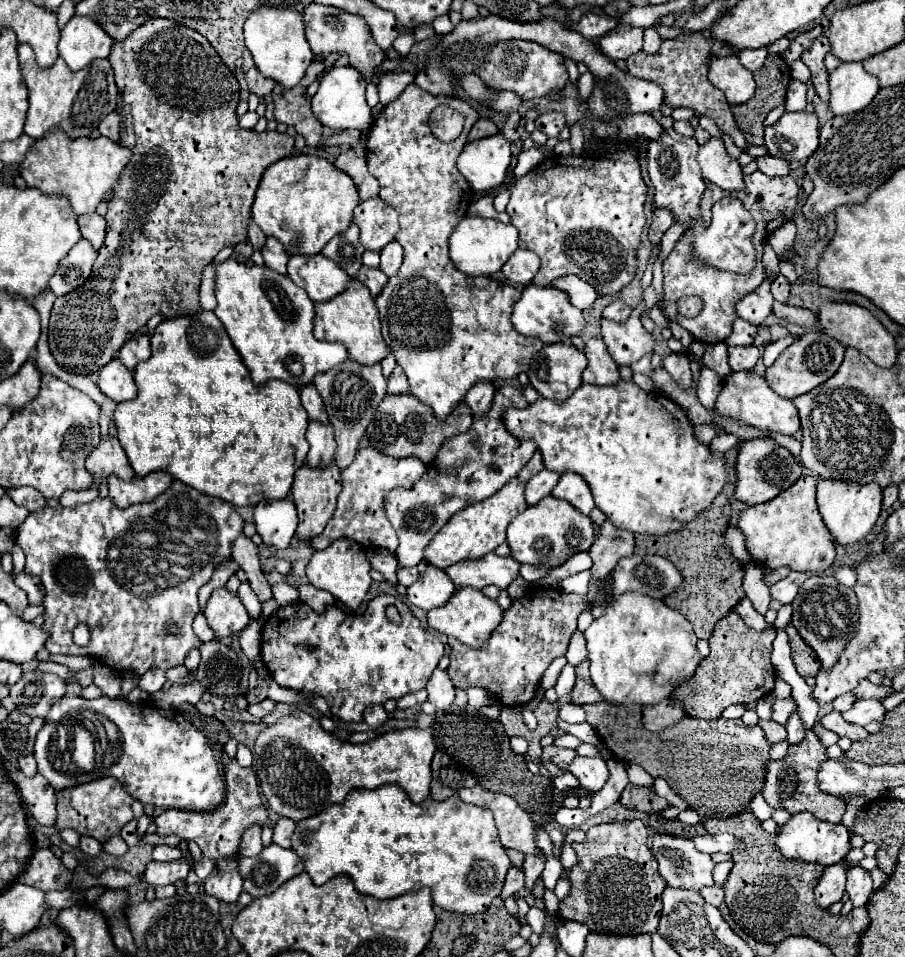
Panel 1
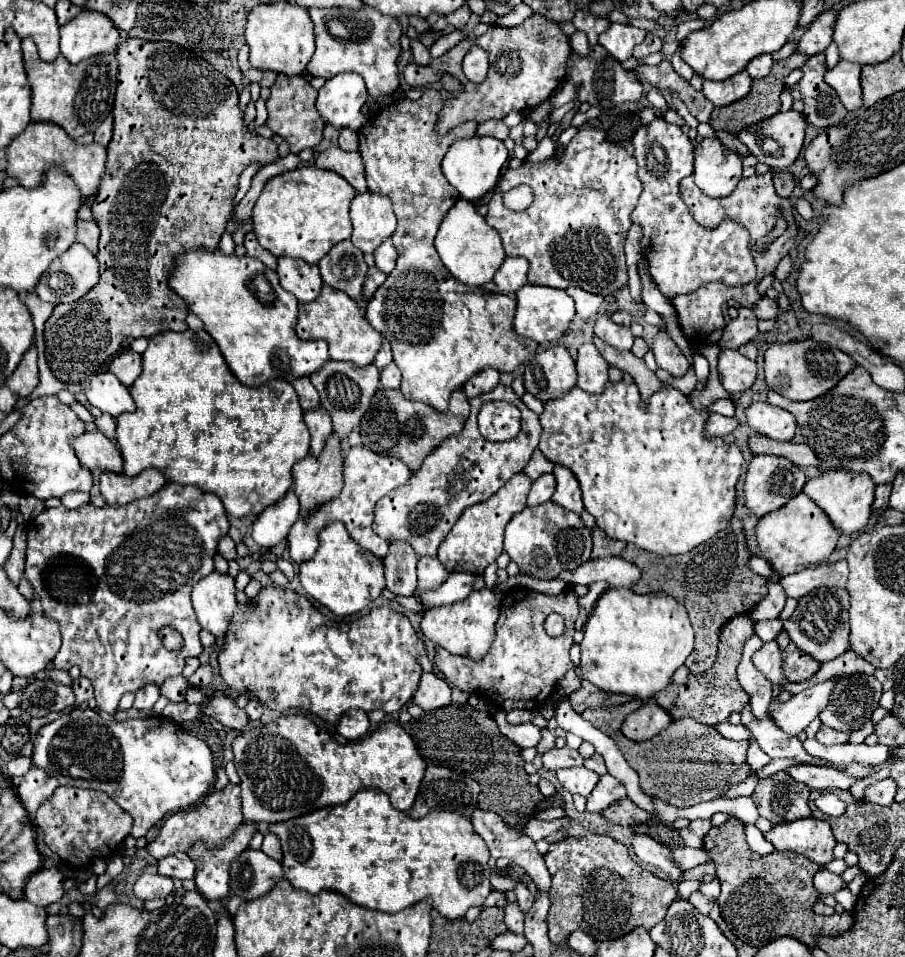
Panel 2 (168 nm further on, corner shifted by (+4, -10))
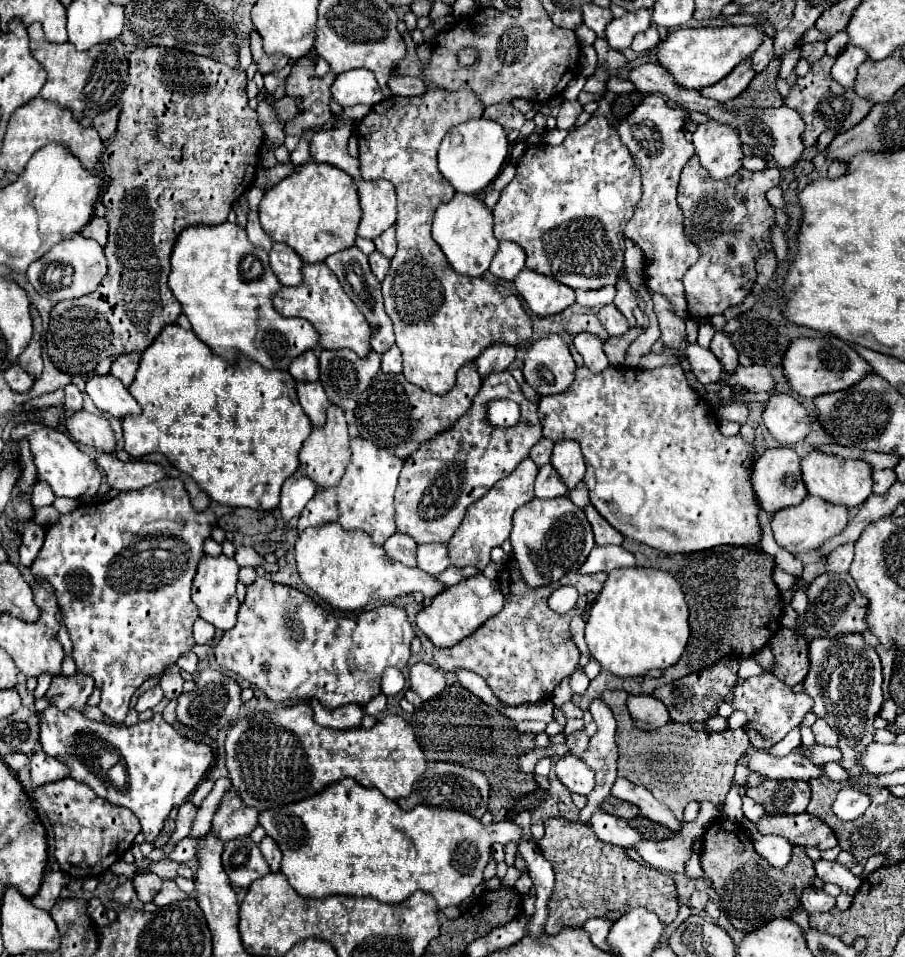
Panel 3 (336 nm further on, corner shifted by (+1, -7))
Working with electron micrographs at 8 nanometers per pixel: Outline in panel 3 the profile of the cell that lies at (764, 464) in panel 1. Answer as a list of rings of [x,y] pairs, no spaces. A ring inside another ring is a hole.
[[[789,447],[767,449],[755,461],[755,465],[753,465],[753,485],[755,485],[755,493],[757,493],[759,503],[767,513],[775,513],[783,507],[799,505],[807,497],[807,489],[805,489],[805,483],[801,479],[799,463],[801,463],[799,455]]]

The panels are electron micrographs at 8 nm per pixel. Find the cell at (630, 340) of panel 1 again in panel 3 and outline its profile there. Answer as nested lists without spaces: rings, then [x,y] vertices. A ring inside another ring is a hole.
[[[611,303],[611,305],[605,305],[599,309],[599,319],[603,323],[603,327],[607,329],[609,335],[623,335],[629,331],[629,325],[627,325],[627,319],[623,317],[623,313]]]

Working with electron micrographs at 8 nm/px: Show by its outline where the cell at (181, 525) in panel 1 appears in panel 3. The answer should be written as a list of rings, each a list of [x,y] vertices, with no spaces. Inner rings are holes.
[[[165,477],[151,487],[119,493],[105,503],[81,505],[73,513],[61,515],[57,525],[47,527],[45,543],[31,565],[31,573],[55,587],[57,603],[73,641],[71,655],[75,665],[81,673],[95,679],[95,687],[101,691],[99,709],[111,721],[123,723],[135,689],[145,679],[161,675],[185,651],[193,649],[193,623],[199,611],[191,601],[191,583],[203,557],[203,541],[211,535],[215,521],[217,517],[211,509],[197,513],[191,507],[183,481]]]

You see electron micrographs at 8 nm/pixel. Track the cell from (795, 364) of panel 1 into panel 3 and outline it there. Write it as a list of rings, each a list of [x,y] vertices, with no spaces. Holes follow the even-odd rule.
[[[815,337],[815,339],[795,339],[783,359],[785,377],[793,391],[801,397],[815,399],[825,393],[835,393],[857,385],[869,373],[873,373],[871,365],[859,357],[853,345],[837,339],[837,337]]]

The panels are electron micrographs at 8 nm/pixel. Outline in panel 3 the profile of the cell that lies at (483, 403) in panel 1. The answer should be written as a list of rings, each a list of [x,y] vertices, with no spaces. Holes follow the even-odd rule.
[[[493,343],[491,347],[487,347],[487,351],[483,351],[483,355],[479,355],[479,359],[475,359],[479,375],[485,377],[493,371],[507,369],[509,363],[515,359],[515,353],[517,353],[517,349],[511,347],[511,345]]]

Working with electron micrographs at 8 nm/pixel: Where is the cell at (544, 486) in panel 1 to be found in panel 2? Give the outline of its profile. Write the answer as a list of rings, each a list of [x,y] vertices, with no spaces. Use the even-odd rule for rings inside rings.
[[[554,474],[540,476],[536,482],[532,482],[532,488],[530,488],[530,494],[528,494],[528,506],[532,508],[532,506],[548,502],[554,494],[554,488],[556,488]]]

